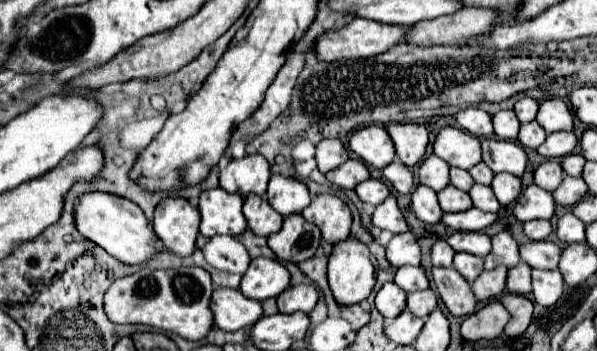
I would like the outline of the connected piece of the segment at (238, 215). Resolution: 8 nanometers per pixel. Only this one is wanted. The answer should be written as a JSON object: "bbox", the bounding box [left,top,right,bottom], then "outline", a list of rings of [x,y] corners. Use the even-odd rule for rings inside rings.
{"bbox":[199,188,247,238],"outline":[[[215,188],[199,196],[201,226],[199,232],[207,238],[215,234],[239,236],[247,230],[243,216],[243,198],[239,194],[229,194],[227,190]]]}

